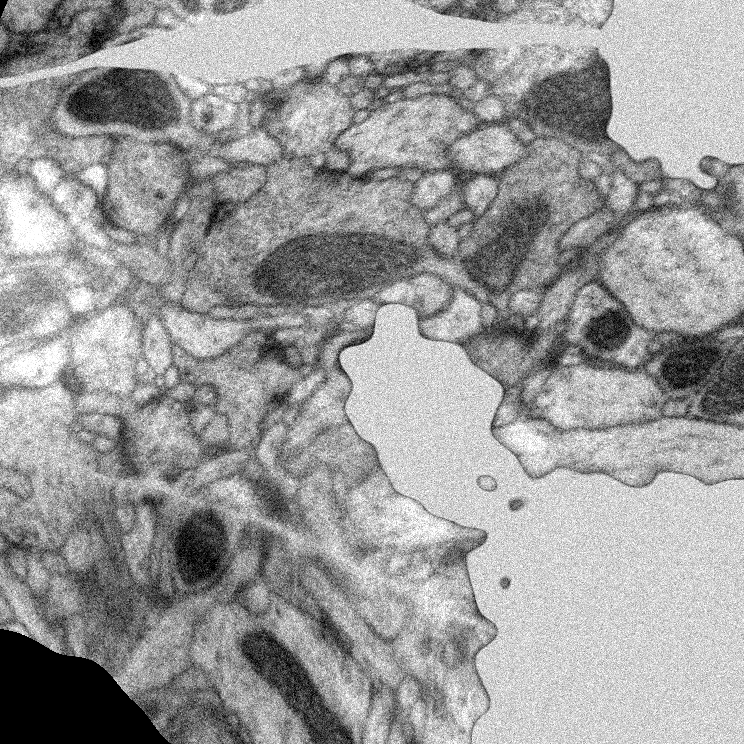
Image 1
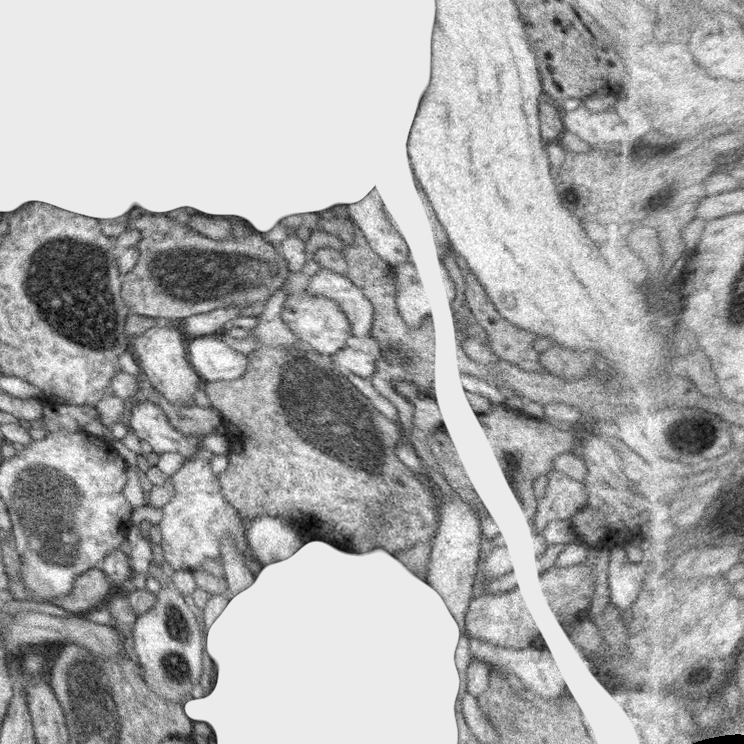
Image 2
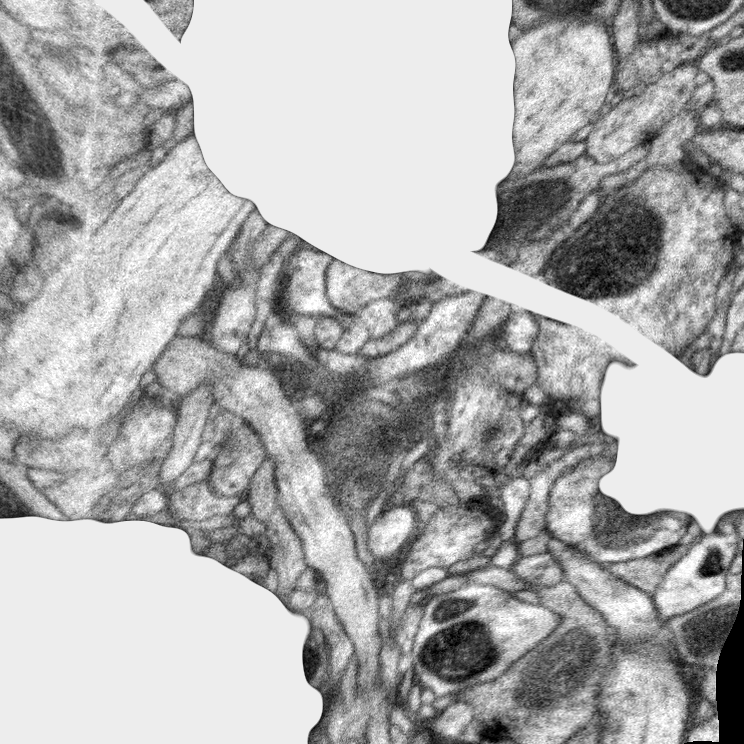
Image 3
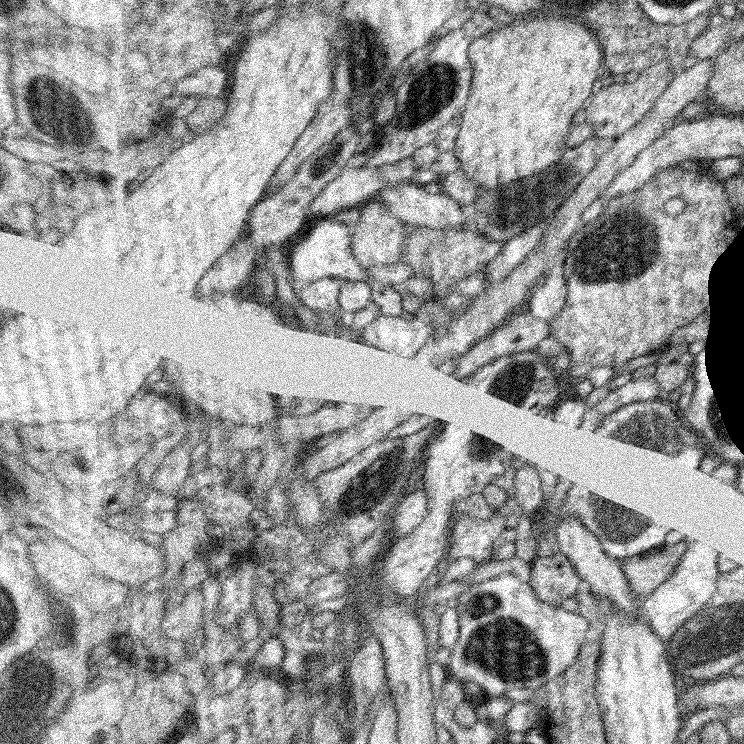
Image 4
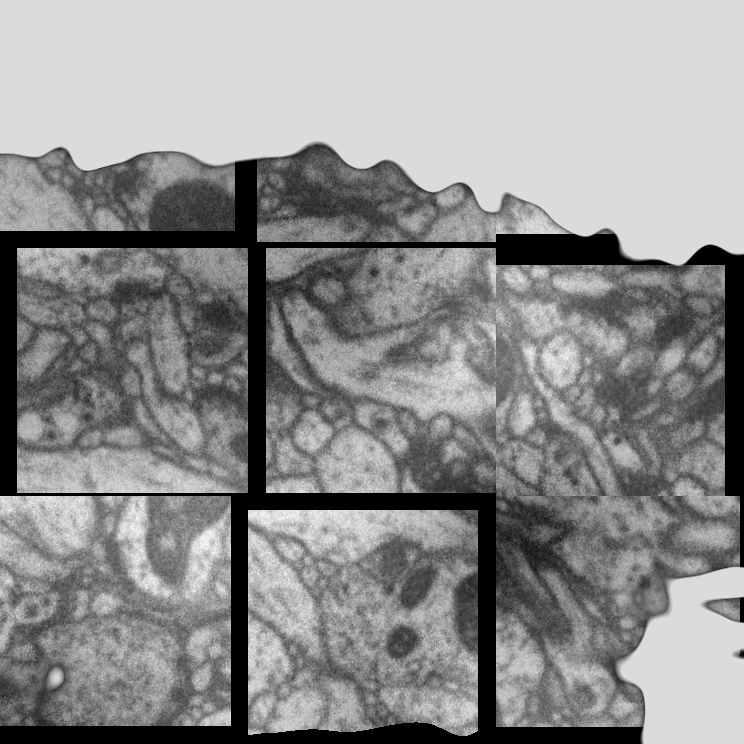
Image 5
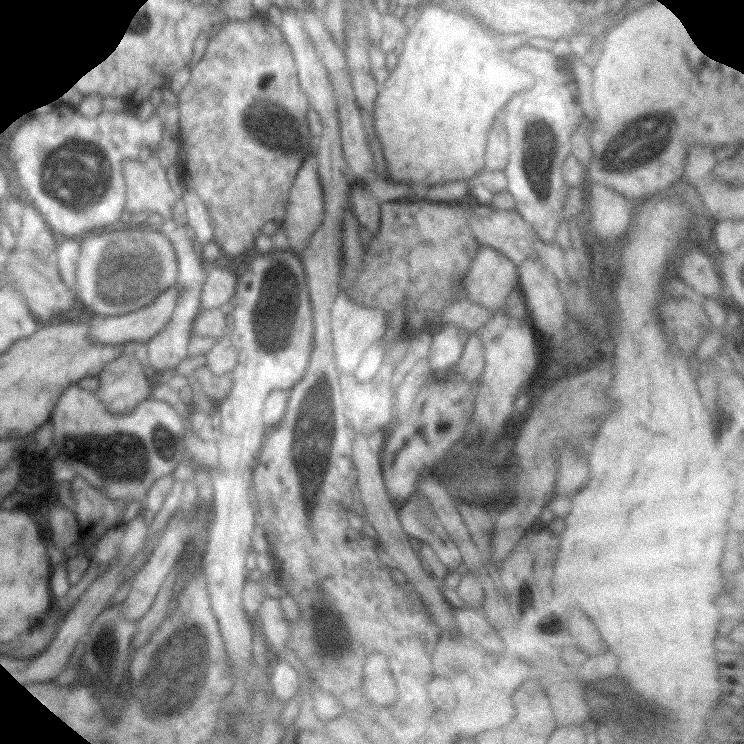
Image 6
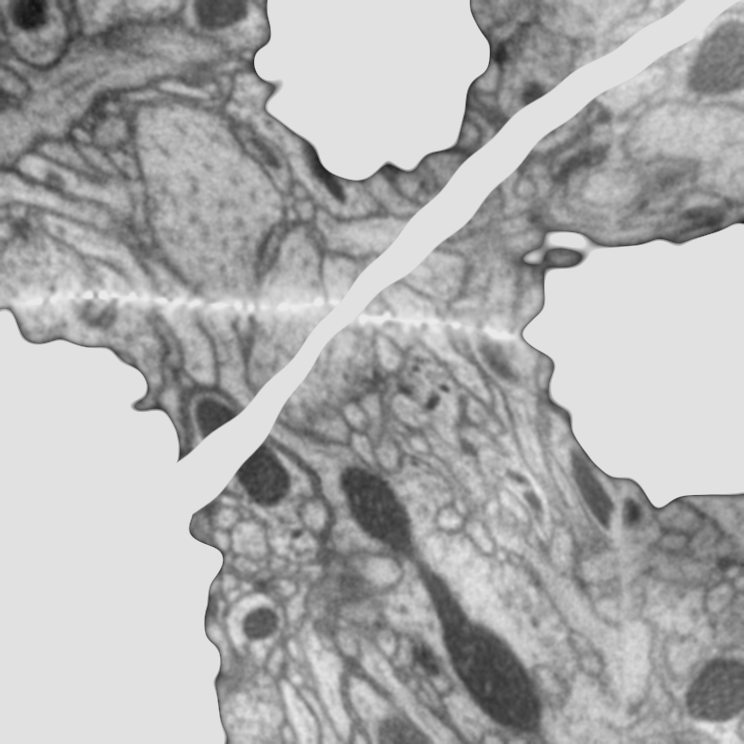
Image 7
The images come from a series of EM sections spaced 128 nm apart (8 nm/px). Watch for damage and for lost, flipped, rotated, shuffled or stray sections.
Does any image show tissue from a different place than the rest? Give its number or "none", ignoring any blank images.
5

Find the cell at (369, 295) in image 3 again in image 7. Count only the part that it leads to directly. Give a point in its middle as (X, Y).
(338, 276)

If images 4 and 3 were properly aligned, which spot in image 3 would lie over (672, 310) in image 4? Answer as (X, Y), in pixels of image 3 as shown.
(671, 336)

